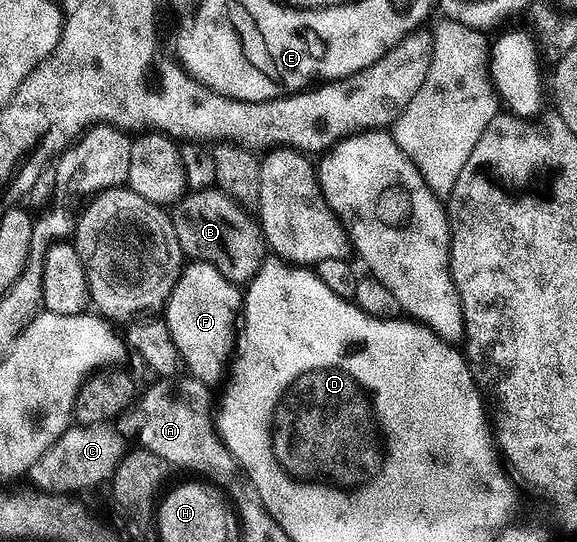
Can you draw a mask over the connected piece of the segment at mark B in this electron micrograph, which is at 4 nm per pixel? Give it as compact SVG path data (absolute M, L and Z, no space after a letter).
M215 187L189 191L176 202L171 214L185 258L210 263L226 279L237 283L251 281L259 271L266 256L264 232L260 230L259 220L230 195Z

